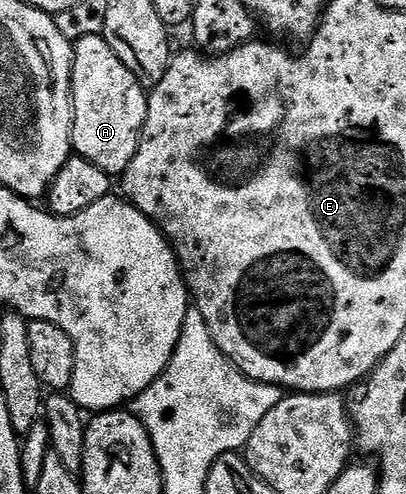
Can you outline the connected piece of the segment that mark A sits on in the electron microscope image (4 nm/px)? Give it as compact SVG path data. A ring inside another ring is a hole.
M103 34L86 36L74 43L72 52L72 149L110 177L123 176L134 161L140 132L148 116L149 92L118 61Z

